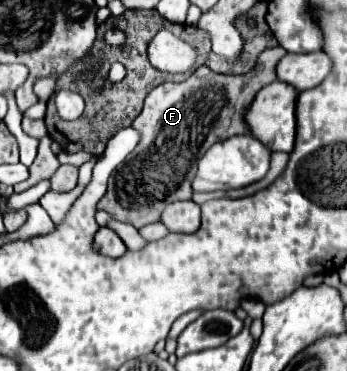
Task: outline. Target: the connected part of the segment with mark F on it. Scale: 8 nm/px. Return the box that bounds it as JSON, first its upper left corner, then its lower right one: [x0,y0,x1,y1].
[98,46,286,228]

